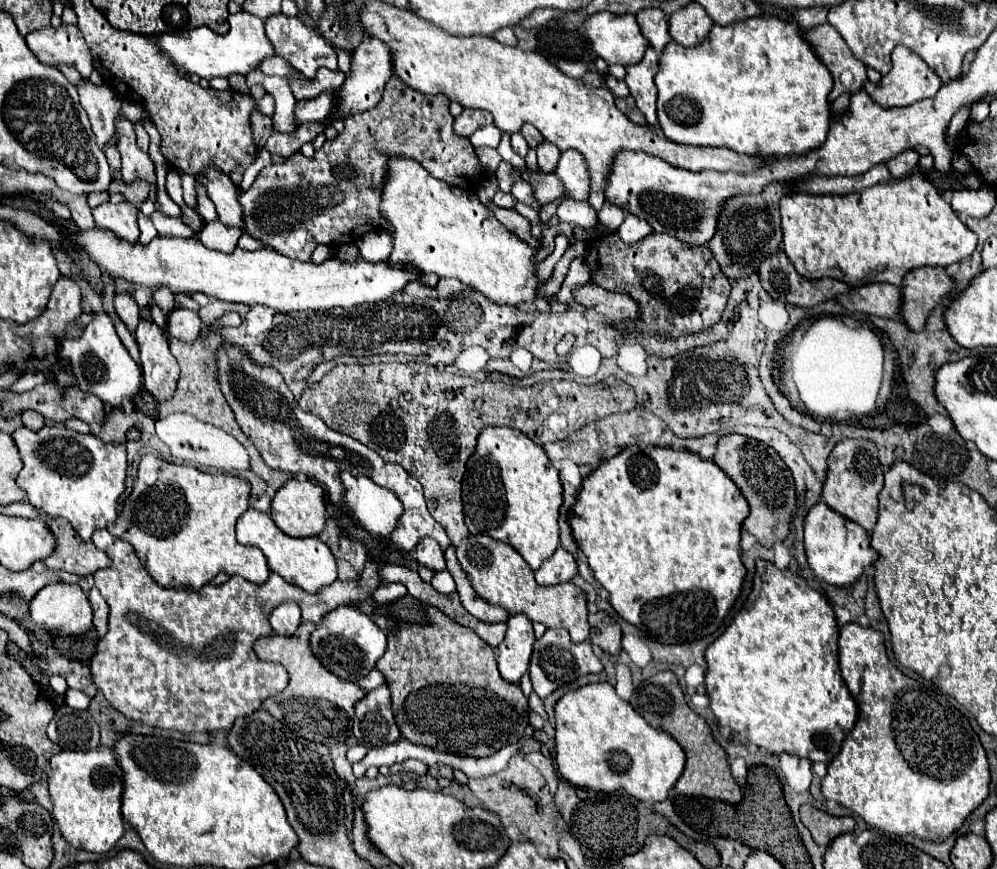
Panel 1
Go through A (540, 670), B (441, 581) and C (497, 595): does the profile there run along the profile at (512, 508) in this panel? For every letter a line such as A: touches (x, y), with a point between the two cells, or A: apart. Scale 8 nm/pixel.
A: apart
B: apart
C: touches (508, 544)

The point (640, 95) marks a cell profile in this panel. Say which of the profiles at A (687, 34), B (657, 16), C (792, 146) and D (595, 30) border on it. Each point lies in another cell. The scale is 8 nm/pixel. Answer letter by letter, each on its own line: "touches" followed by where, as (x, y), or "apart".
A: apart
B: touches (653, 49)
C: touches (656, 91)
D: touches (640, 59)

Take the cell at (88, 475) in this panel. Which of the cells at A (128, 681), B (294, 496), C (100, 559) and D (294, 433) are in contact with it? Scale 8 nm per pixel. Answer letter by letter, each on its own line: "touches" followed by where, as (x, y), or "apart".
A: touches (95, 530)
B: apart
C: touches (72, 528)
D: apart

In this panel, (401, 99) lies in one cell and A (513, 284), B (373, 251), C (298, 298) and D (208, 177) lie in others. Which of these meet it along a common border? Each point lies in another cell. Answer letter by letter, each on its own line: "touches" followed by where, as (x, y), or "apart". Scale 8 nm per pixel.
A: touches (424, 168)
B: touches (370, 231)
C: touches (287, 255)
D: touches (242, 211)

